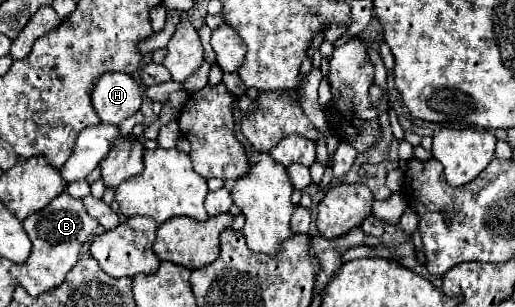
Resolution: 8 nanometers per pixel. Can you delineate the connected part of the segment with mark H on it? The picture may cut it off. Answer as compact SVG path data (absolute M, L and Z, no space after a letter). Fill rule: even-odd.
M107 72L97 80L91 100L101 122L119 126L125 118L133 116L139 110L141 90L133 76Z

